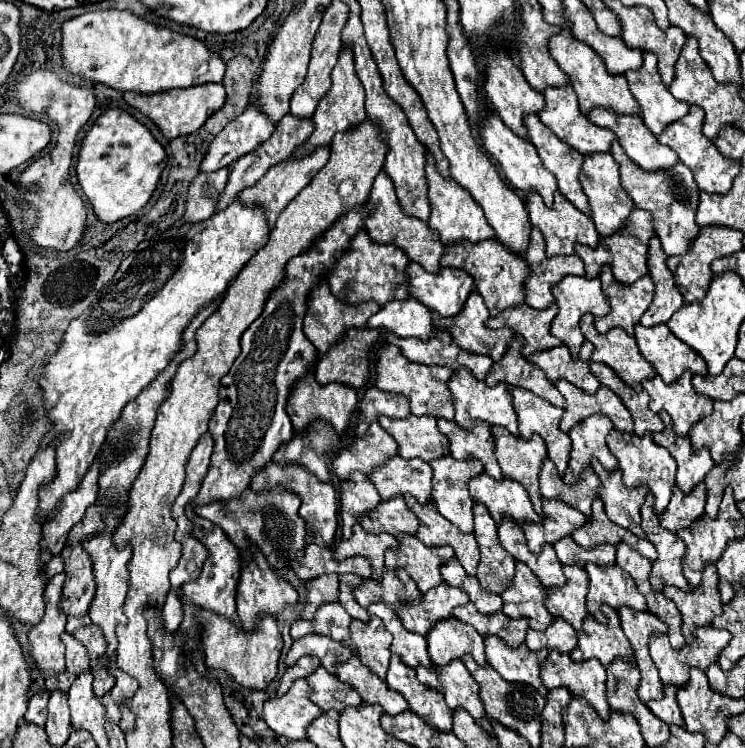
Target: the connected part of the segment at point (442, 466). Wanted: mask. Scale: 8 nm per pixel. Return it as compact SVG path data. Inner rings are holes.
M441 457L439 461L431 461L429 463L433 467L433 503L439 509L439 513L451 521L461 533L473 533L473 499L469 497L467 491L467 483L475 477L483 473L483 465L481 461L467 457L463 461L457 461L453 457Z

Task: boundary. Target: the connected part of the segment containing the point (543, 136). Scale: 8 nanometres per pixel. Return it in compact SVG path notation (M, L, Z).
M537 115L525 117L525 127L529 129L531 143L537 147L539 157L543 159L543 165L557 177L559 191L569 199L581 213L587 217L591 215L589 201L583 193L583 187L579 183L579 173L583 165L583 155L571 149L565 141L555 137L547 125L541 123Z

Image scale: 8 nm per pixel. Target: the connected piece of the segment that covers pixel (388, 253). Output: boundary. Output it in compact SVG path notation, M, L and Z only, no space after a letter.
M359 231L357 237L351 241L351 249L335 263L335 269L329 273L327 281L331 293L347 303L347 305L361 305L367 301L375 301L381 307L393 299L409 299L409 279L407 279L407 255L391 245L375 245L369 241L365 231Z

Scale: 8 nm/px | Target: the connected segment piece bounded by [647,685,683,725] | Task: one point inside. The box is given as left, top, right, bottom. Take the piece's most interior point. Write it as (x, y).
(667, 709)

